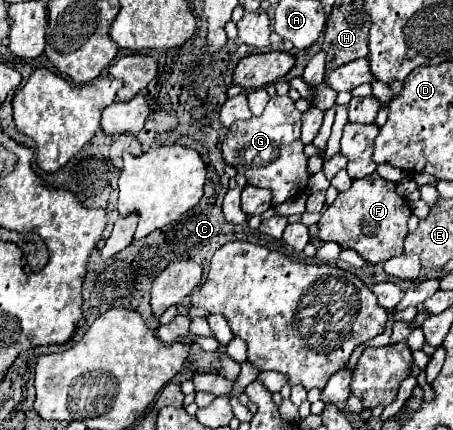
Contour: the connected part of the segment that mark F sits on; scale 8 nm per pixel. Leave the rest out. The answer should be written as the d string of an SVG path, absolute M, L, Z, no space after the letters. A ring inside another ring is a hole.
M374 173L352 181L348 191L338 193L336 201L318 221L318 237L322 241L336 241L344 249L356 249L368 263L384 263L404 253L404 237L408 235L406 223L410 215L412 209L408 201L396 193L396 183Z

